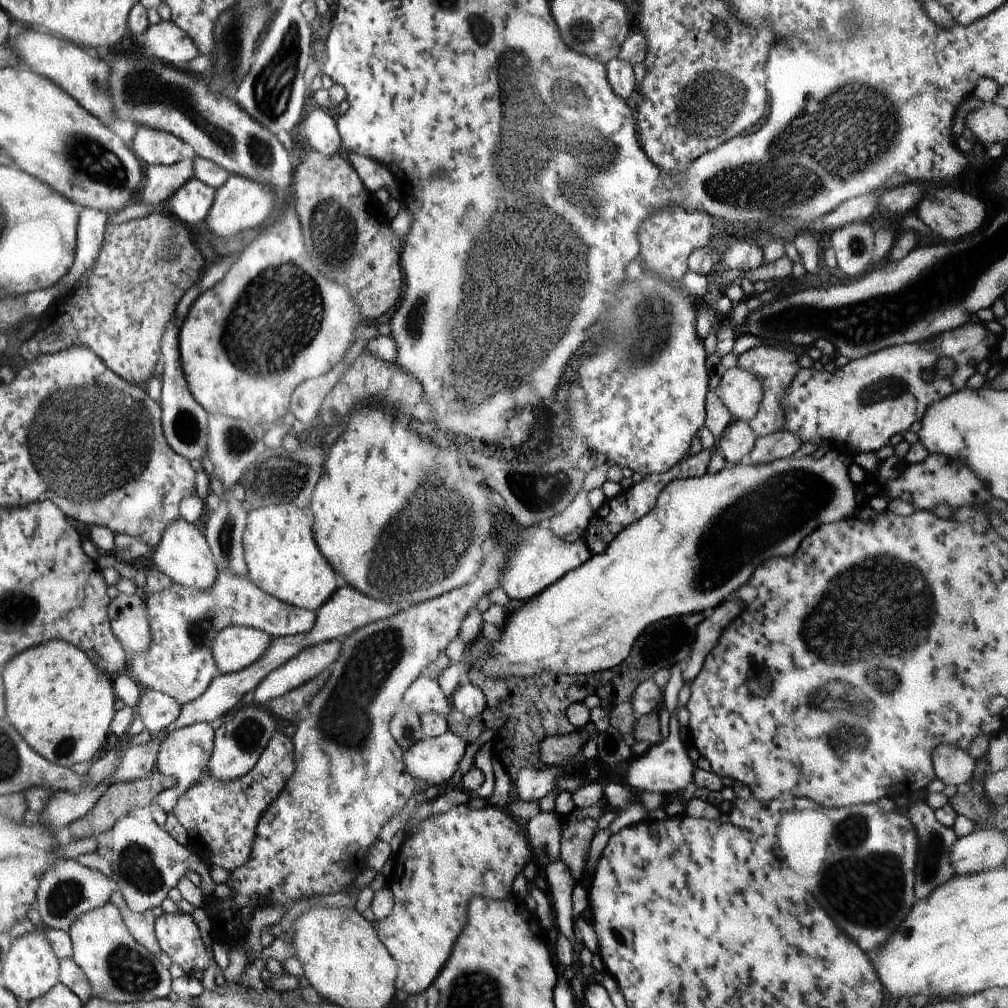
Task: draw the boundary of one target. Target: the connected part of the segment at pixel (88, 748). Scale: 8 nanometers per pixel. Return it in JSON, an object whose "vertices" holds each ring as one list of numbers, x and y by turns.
{"vertices":[[48,640,20,651,2,666,4,719,34,752,66,768,96,761,116,712,112,682,90,658,84,650,64,640]]}

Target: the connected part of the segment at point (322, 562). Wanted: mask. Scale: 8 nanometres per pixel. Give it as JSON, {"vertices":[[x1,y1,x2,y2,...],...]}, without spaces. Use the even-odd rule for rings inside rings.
{"vertices":[[284,503,252,509,247,514,243,547,248,578,258,588,282,602,316,613,341,582,318,548,313,524,310,506,298,508,292,503]]}

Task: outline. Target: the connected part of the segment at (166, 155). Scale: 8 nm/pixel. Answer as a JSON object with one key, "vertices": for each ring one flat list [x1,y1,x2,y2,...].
{"vertices":[[138,125,136,135,130,141,129,146,144,166,171,166,179,160,182,144,180,139,169,132]]}

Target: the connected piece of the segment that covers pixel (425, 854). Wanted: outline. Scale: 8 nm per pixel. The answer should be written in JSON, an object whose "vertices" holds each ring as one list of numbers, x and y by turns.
{"vertices":[[488,803,476,810,468,804,456,805,442,814,431,814,419,822,416,833,407,832,396,856,404,874,387,883,393,892,393,909,386,919,375,922,378,938,397,964,395,988,409,995,425,991,436,980,449,959,455,940,467,923,467,906,473,896,502,900,513,897,513,882,528,862,533,861,527,834,505,809]]}

